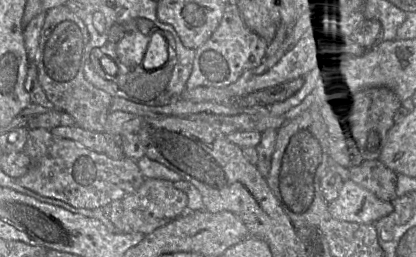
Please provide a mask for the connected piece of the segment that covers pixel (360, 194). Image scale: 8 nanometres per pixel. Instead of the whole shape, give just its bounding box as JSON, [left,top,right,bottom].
[328,180,393,224]

